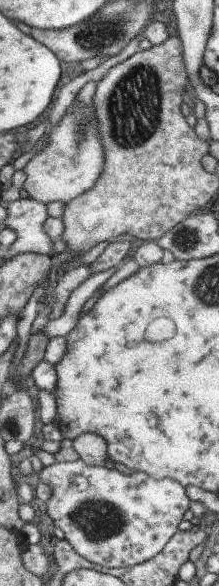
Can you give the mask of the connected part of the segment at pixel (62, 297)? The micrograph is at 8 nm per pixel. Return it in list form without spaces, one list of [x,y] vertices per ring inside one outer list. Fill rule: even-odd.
[[[80,265],[76,269],[70,269],[66,271],[58,283],[56,283],[56,295],[54,295],[54,305],[52,305],[52,313],[48,315],[48,321],[56,321],[62,317],[64,313],[64,307],[68,305],[70,301],[70,295],[74,289],[78,289],[88,277],[92,275],[92,265]]]

